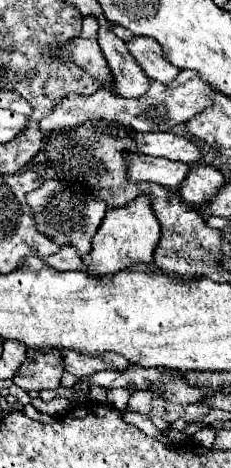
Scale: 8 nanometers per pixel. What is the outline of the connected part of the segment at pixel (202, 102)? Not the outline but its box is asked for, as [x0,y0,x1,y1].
[40,71,210,131]

